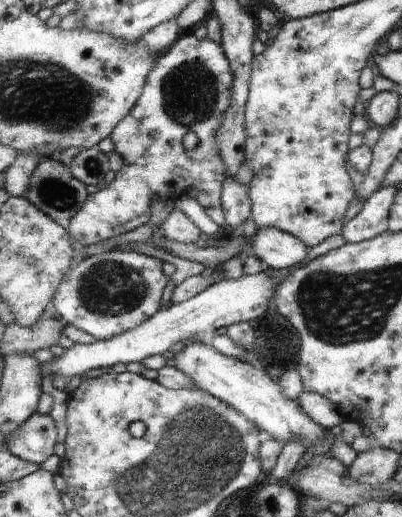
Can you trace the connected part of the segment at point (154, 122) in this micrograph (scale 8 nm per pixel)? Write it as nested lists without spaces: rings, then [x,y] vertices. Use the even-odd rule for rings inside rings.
[[[191,30],[181,32],[172,45],[157,56],[156,66],[148,74],[143,96],[112,132],[110,138],[114,143],[114,151],[122,155],[124,165],[107,188],[91,190],[82,209],[66,225],[76,242],[81,246],[94,245],[99,240],[107,241],[110,237],[118,237],[146,225],[150,221],[152,199],[160,193],[166,195],[166,191],[172,193],[172,187],[176,193],[182,193],[182,187],[198,189],[197,203],[217,225],[226,226],[228,221],[223,209],[223,189],[228,169],[220,153],[219,135],[234,95],[235,74],[224,46],[208,38],[198,39]],[[190,131],[195,133],[198,141],[194,147],[186,148],[184,135]]]

